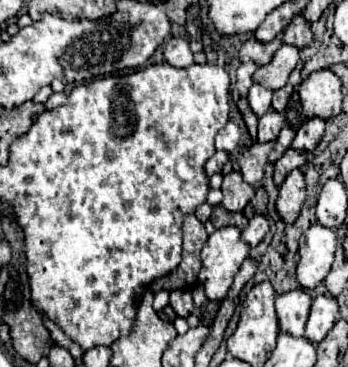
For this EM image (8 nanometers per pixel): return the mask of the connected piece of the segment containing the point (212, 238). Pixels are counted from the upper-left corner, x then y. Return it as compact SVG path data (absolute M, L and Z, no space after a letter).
M234 226L220 228L208 236L200 253L202 266L198 281L206 288L210 300L226 298L248 252L250 246L240 240L240 230Z

